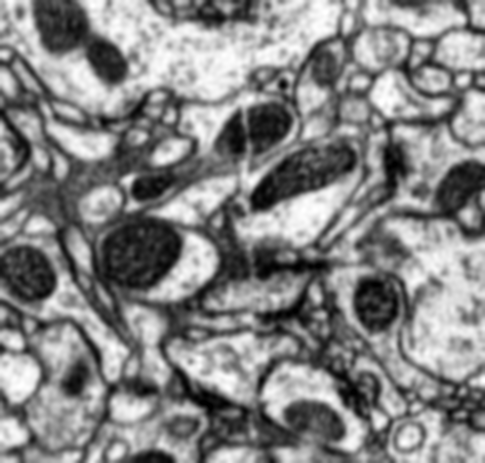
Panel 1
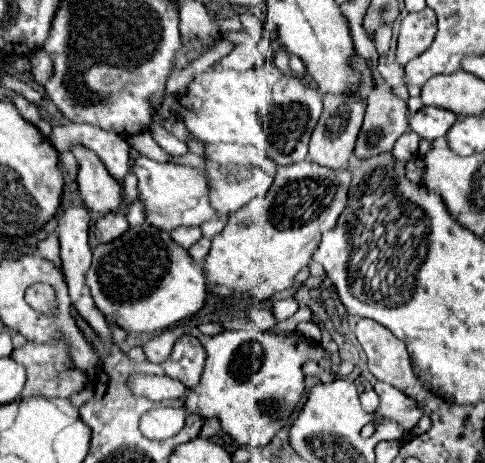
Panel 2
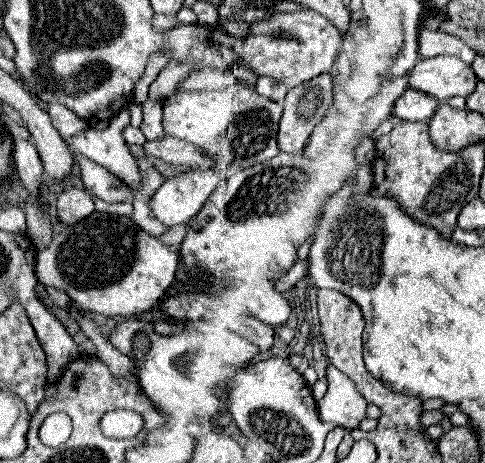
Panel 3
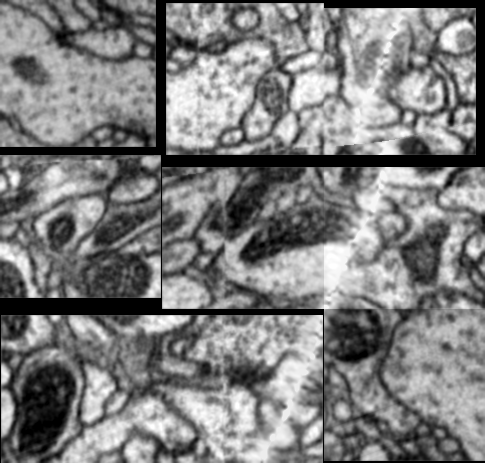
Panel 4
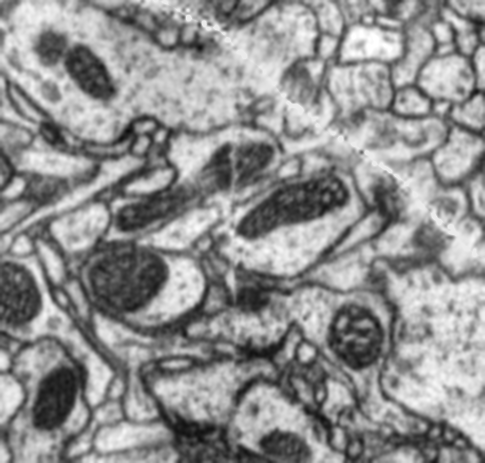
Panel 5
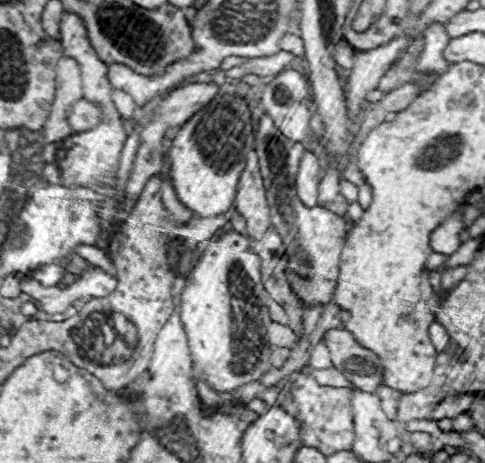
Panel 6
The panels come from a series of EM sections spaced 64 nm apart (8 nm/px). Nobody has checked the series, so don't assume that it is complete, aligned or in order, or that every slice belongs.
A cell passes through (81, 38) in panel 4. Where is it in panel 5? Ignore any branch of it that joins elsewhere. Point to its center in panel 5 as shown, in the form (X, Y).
(169, 36)

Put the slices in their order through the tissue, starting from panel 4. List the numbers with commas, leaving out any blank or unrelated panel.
4, 6, 5, 1, 3, 2

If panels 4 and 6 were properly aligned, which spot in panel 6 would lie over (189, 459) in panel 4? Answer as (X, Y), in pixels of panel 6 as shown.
(47, 160)

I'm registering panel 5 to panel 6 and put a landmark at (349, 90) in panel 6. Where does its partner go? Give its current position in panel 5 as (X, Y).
(48, 169)

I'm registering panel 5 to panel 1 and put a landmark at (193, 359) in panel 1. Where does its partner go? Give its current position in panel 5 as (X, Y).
(173, 386)

